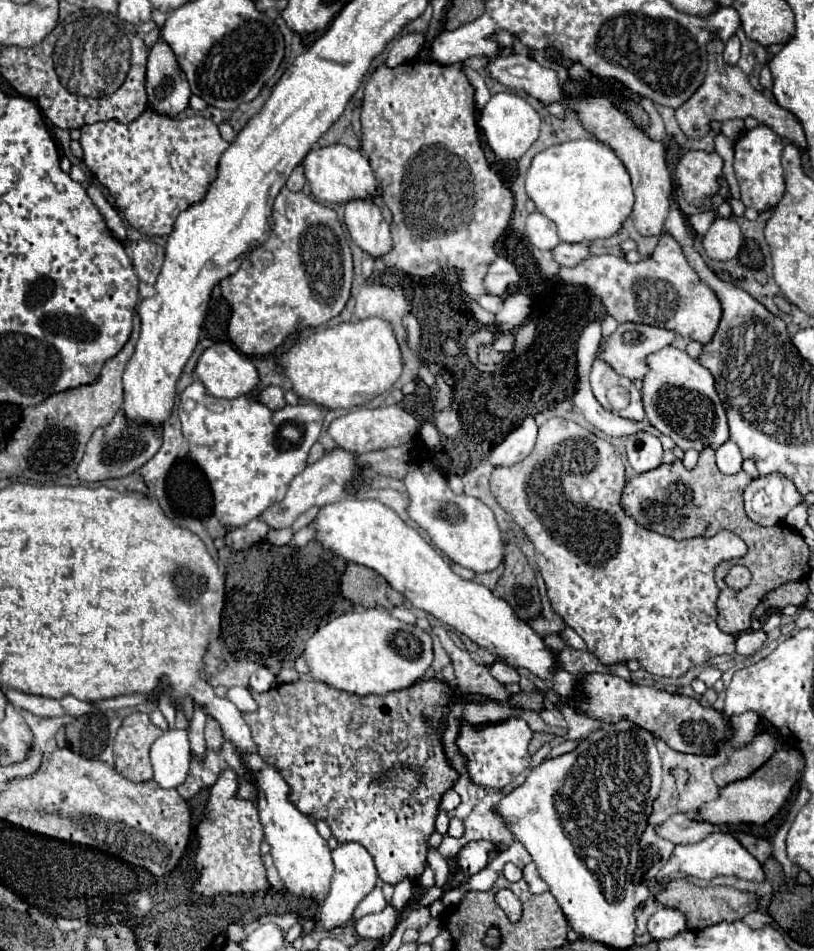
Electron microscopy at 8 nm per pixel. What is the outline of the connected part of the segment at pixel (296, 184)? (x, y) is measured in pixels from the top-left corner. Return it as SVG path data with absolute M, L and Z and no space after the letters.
M297 166L293 170L293 174L287 178L287 188L293 190L293 192L299 192L305 184L305 174L303 174L303 166Z

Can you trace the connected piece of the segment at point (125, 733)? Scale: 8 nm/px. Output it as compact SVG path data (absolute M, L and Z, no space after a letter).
M133 712L123 718L121 728L115 736L113 756L115 756L115 770L131 780L131 782L145 782L153 778L153 768L149 760L151 744L163 734L147 714Z

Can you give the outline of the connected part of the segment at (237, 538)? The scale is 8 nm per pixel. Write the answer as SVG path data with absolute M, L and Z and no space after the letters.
M251 520L251 522L243 524L243 526L237 526L237 528L229 530L229 532L225 534L225 546L231 548L233 552L247 550L247 548L251 548L253 544L261 542L261 540L265 538L267 530L269 530L269 526L263 524L261 520Z

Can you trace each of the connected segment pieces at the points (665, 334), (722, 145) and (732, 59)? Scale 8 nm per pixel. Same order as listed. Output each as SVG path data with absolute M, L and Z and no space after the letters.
M625 322L625 324L619 324L619 328L607 336L603 342L601 342L601 350L595 354L595 358L607 362L617 374L621 376L627 376L631 380L635 378L643 378L645 372L647 372L647 364L645 364L645 358L647 354L651 352L657 352L659 348L671 344L675 332L667 330L667 328L657 328L657 326L645 326L645 324L633 324L633 322Z
M719 134L715 138L715 152L719 152L719 156L725 160L725 178L727 178L727 184L731 188L731 194L739 200L741 198L739 184L737 184L737 178L735 178L735 172L733 172L733 142L729 138L725 138L723 134Z
M731 36L727 42L725 42L725 52L723 52L723 58L727 60L727 64L737 64L741 56L741 42L737 36Z

